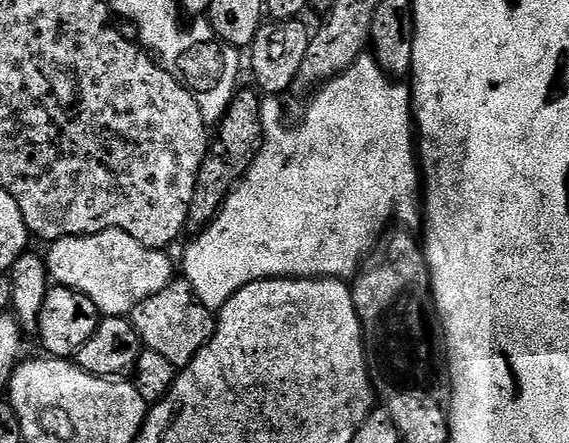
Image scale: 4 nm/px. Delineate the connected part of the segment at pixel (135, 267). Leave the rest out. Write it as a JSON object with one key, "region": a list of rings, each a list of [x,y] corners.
{"region":[[[107,228],[98,234],[89,236],[67,236],[61,240],[51,241],[47,245],[46,263],[48,266],[48,279],[53,285],[61,288],[69,288],[78,294],[86,294],[90,302],[104,316],[131,317],[132,311],[146,298],[158,294],[174,278],[172,272],[172,260],[167,255],[167,251],[158,248],[147,248],[142,246],[130,234],[123,232],[121,228]]]}

